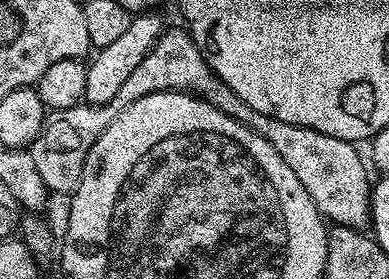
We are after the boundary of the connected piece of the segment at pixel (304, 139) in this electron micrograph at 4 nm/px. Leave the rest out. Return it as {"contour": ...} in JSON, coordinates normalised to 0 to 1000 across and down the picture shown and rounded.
{"contour":[[[422,100],[419,118],[404,140],[404,154],[352,226],[352,254],[321,283],[311,326],[290,341],[278,376],[260,376],[231,394],[234,437],[211,434],[193,419],[180,434],[180,416],[162,412],[144,448],[113,444],[103,477],[75,523],[75,545],[85,584],[95,595],[95,616],[116,656],[116,670],[131,692],[183,692],[203,663],[213,624],[213,577],[229,556],[239,513],[352,355],[362,355],[386,333],[416,333],[422,319],[478,326],[499,333],[548,369],[578,412],[604,419],[625,448],[635,448],[650,470],[661,470],[743,584],[753,627],[774,642],[774,670],[794,685],[794,713],[830,767],[851,806],[884,806],[900,821],[933,821],[954,789],[954,685],[959,674],[956,638],[943,638],[943,606],[933,595],[933,563],[920,548],[915,523],[887,498],[866,498],[856,484],[835,484],[825,470],[805,470],[794,455],[763,455],[753,441],[722,441],[692,412],[671,412],[650,398],[627,369],[607,333],[589,315],[568,280],[532,237],[517,179],[501,165],[501,143],[478,100]]]}

